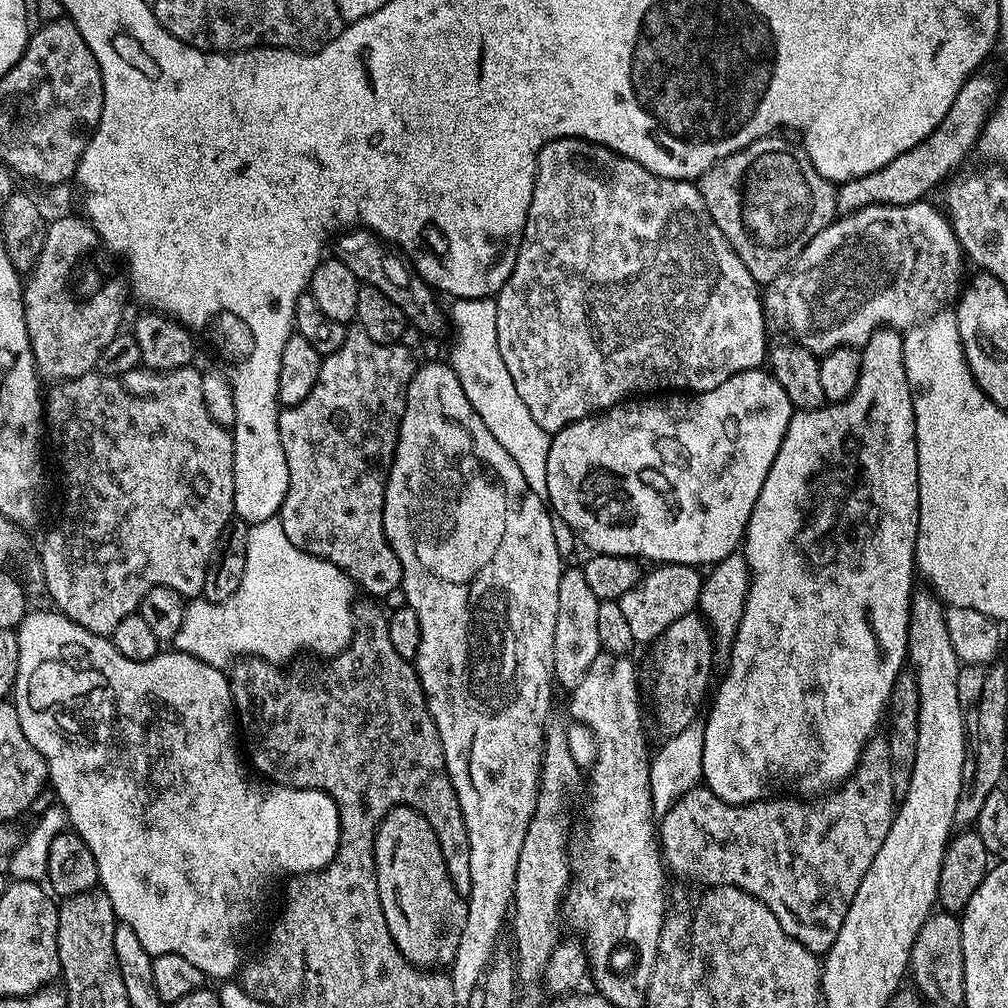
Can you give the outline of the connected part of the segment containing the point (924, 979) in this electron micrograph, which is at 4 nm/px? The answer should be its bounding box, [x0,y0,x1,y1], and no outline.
[908,910,964,1004]

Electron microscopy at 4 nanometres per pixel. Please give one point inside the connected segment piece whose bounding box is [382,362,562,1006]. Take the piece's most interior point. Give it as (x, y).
(480, 567)

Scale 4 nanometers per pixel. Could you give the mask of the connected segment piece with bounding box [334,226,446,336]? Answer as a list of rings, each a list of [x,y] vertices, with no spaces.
[[[359,226],[339,233],[336,244],[335,259],[341,260],[349,270],[363,283],[374,286],[395,302],[398,310],[410,321],[413,329],[425,332],[428,336],[436,336],[446,328],[446,312],[440,309],[437,293],[428,287],[428,283],[417,274],[415,268],[397,249],[389,246],[379,236]]]

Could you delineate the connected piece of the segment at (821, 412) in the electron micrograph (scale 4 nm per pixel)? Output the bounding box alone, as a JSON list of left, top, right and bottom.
[702,328,920,806]

